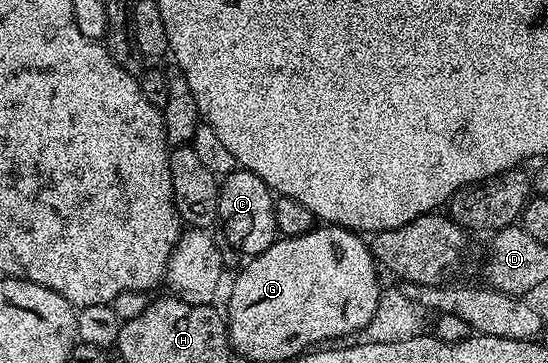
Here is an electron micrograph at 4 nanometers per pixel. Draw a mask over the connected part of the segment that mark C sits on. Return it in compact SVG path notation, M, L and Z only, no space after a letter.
M236 168L221 179L218 188L218 222L228 243L246 256L264 252L279 237L274 215L275 195L256 176L247 170Z

